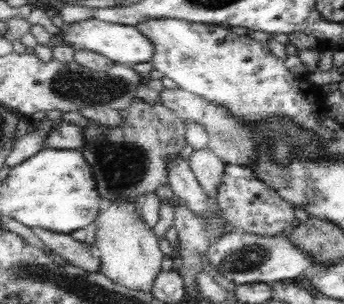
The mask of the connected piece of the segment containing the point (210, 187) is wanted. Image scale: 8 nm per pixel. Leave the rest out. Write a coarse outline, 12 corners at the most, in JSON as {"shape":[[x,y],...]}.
{"shape":[[208,147],[188,159],[209,198],[216,199],[225,162]]}

